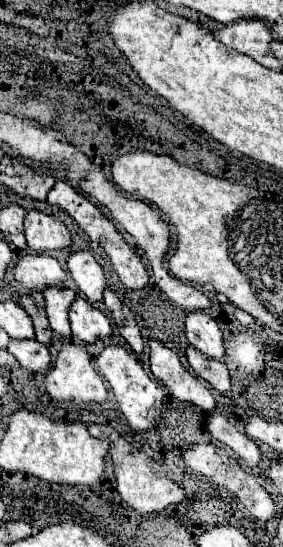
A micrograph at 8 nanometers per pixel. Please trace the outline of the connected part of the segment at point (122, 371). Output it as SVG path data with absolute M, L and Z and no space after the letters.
M111 344L107 346L97 358L97 368L99 372L107 378L115 398L117 398L117 404L121 408L121 412L125 414L125 418L129 420L131 428L133 430L151 430L159 412L161 412L161 404L163 404L163 386L157 382L157 380L151 380L147 376L147 372L143 370L141 362L123 346L119 344Z

